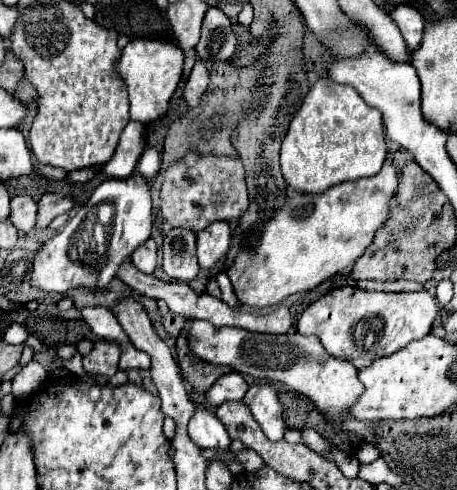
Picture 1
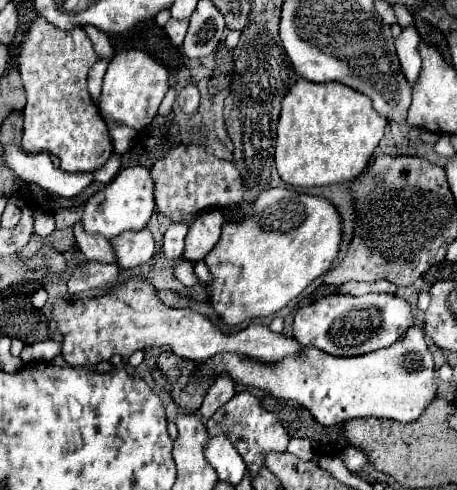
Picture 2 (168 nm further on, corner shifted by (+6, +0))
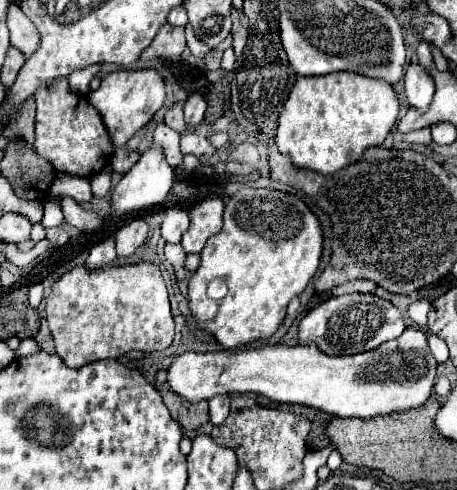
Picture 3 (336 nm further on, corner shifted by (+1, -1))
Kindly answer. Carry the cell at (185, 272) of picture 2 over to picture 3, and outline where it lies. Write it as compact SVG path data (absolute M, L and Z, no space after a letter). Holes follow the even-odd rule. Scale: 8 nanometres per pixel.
M165 244L165 260L175 268L177 280L187 278L187 270L183 268L183 260L185 260L185 250L181 244Z

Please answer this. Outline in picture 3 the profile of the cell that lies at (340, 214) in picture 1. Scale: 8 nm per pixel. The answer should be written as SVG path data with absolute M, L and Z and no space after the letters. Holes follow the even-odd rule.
M243 186L225 200L223 228L211 236L201 250L201 264L189 280L189 310L201 330L209 332L223 348L237 348L257 340L269 340L285 318L287 304L293 296L299 296L309 280L315 276L321 260L323 234L315 214L297 198L271 188ZM213 278L225 278L229 292L223 300L211 300L207 286Z

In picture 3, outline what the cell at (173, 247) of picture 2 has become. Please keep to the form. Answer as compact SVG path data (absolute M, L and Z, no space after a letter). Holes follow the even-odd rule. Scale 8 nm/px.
M167 208L165 210L165 218L161 224L161 236L165 242L171 244L179 244L181 242L181 234L189 228L189 216L183 208Z

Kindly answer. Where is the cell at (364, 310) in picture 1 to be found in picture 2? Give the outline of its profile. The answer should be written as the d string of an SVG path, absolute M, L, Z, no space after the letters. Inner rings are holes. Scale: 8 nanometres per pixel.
M392 293L380 295L328 295L296 311L294 335L306 347L316 347L336 357L356 357L394 345L414 325L412 305Z

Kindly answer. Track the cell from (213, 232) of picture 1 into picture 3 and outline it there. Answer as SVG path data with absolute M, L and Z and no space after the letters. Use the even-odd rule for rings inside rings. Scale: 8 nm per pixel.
M215 194L205 196L189 208L191 224L181 238L185 252L201 252L207 238L217 234L223 224L223 200Z

